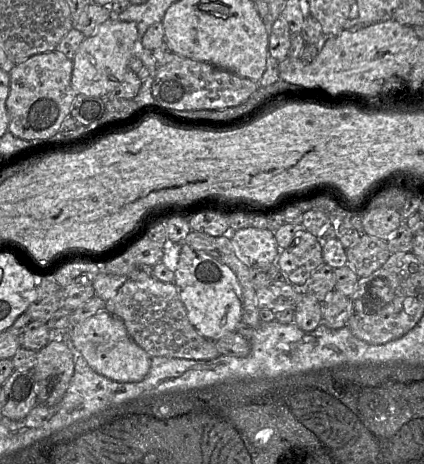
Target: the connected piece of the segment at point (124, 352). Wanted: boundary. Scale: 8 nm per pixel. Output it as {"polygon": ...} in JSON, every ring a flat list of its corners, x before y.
{"polygon":[[106,310,70,328,70,339,96,373,113,381,138,382,150,370,151,357,130,337,123,321]]}

